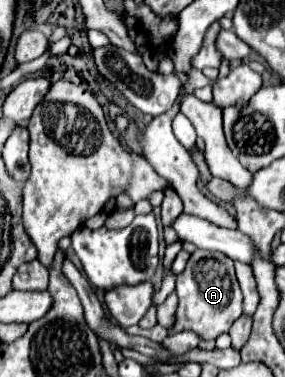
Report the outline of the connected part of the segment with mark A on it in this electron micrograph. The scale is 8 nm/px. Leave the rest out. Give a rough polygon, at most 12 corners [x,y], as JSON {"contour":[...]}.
{"contour":[[193,251],[169,335],[203,341],[243,313],[233,261]]}

